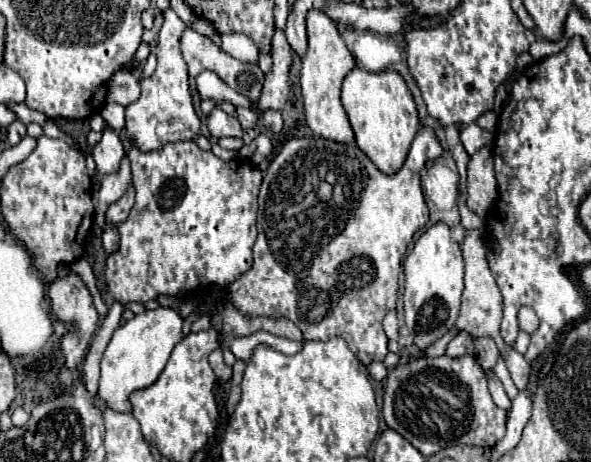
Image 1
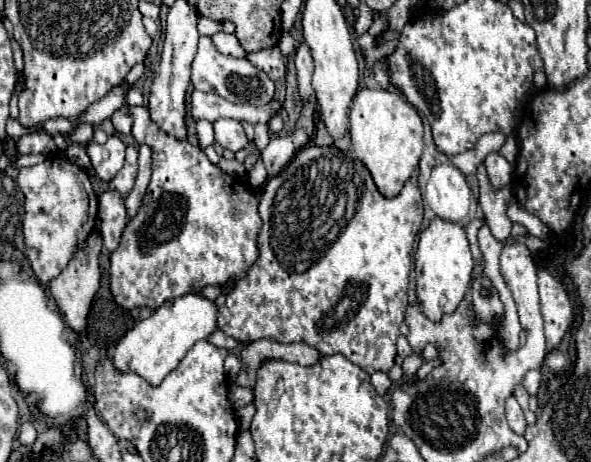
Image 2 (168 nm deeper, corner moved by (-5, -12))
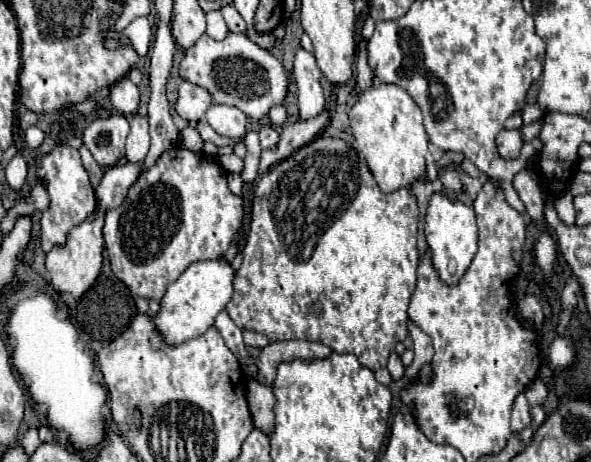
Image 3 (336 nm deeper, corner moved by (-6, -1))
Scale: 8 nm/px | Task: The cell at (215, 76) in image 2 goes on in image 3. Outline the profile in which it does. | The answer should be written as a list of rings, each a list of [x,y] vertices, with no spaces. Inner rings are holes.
[[[230,33],[224,41],[214,41],[202,35],[184,55],[180,63],[180,75],[184,81],[196,83],[208,89],[216,103],[234,105],[252,119],[262,119],[272,105],[280,105],[288,91],[288,81],[282,63],[266,49],[252,43],[246,35]],[[256,85],[264,85],[264,91],[256,91]]]

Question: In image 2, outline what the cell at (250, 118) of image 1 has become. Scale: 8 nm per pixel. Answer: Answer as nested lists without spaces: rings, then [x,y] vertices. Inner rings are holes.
[[[255,124],[255,146],[259,150],[263,150],[269,144],[271,136],[269,136],[269,128],[267,124]]]

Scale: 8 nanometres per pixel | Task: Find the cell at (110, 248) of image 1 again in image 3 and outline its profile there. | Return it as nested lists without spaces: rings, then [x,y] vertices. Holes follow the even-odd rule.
[[[142,161],[140,163],[114,165],[114,167],[106,169],[106,173],[102,175],[100,185],[96,187],[100,213],[106,213],[106,211],[116,209],[116,207],[122,205],[130,185],[138,179],[140,167],[142,167]]]

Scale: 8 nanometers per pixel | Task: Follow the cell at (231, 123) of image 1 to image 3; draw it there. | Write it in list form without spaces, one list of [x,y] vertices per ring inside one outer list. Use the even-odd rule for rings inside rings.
[[[218,103],[206,111],[206,121],[218,135],[224,135],[228,139],[242,139],[248,125],[248,117],[240,109]]]

